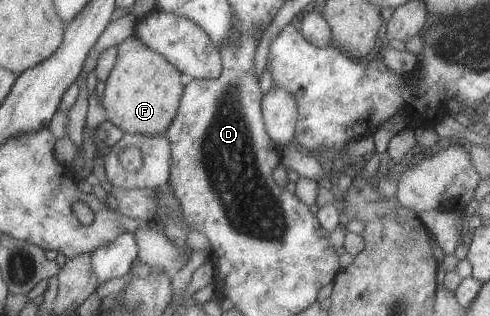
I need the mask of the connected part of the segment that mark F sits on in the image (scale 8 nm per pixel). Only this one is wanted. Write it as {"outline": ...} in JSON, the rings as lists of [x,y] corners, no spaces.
{"outline":[[[131,35],[118,44],[116,63],[106,80],[102,105],[106,118],[124,133],[165,135],[178,113],[184,88],[179,70]]]}

